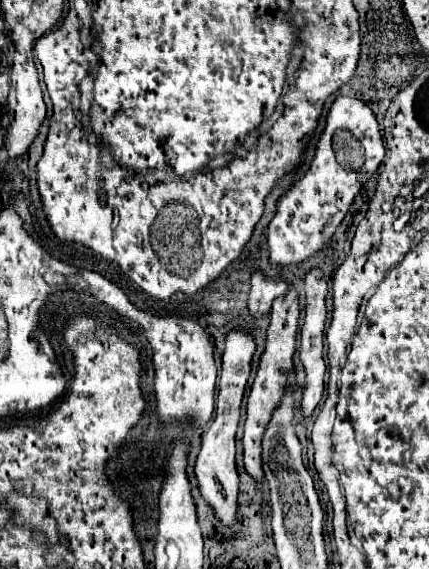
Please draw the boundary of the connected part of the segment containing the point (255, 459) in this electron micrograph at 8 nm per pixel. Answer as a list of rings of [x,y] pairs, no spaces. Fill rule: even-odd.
[[[294,284],[288,286],[288,294],[280,296],[274,300],[272,304],[272,322],[268,326],[268,340],[266,340],[266,350],[260,356],[260,366],[254,378],[254,384],[250,388],[250,396],[248,396],[248,404],[246,404],[246,422],[244,422],[244,466],[246,472],[260,482],[264,478],[262,472],[262,462],[260,462],[260,440],[264,434],[264,428],[270,420],[272,410],[276,408],[276,404],[282,398],[284,392],[284,376],[282,370],[292,370],[292,356],[296,352],[298,346],[298,322],[300,322],[300,304],[298,304],[298,290]]]

